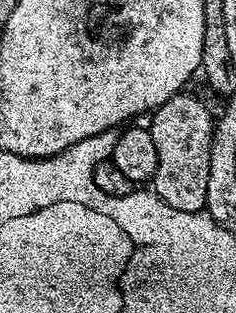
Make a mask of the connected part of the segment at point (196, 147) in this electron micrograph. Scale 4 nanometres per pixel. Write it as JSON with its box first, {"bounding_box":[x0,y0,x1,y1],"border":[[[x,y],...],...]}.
{"bounding_box":[147,92,215,213],"border":[[[189,92],[176,93],[171,99],[167,99],[167,103],[163,103],[158,109],[153,110],[151,120],[153,122],[147,125],[151,139],[155,139],[155,151],[159,151],[159,163],[157,170],[151,182],[152,192],[156,193],[162,201],[168,203],[171,207],[175,207],[175,211],[187,211],[188,213],[199,213],[205,209],[205,200],[207,199],[207,175],[211,171],[211,147],[215,143],[215,117],[209,114],[208,109],[195,97],[191,97]]]}

